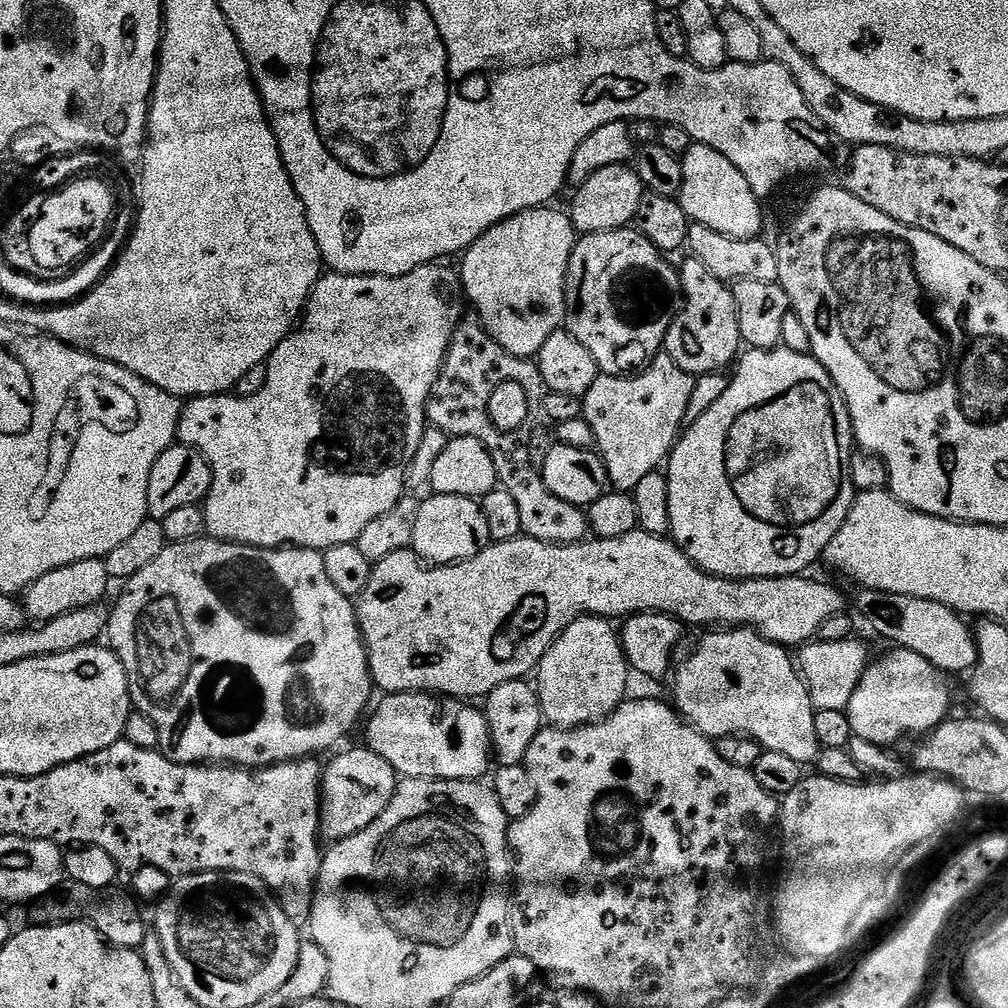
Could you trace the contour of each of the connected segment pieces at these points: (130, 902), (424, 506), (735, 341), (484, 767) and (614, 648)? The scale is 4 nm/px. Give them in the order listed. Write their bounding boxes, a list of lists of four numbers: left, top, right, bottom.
[[31,879,149,949],[411,494,490,566],[666,258,742,377],[364,692,493,780],[534,614,630,728]]

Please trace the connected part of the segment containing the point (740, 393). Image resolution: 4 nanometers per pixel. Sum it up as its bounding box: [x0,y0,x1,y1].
[666,346,857,580]

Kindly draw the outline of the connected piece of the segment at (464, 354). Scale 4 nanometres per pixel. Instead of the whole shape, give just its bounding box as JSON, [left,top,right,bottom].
[427,319,589,544]

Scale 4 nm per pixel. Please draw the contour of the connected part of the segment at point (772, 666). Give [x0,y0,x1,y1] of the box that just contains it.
[672,626,820,766]

